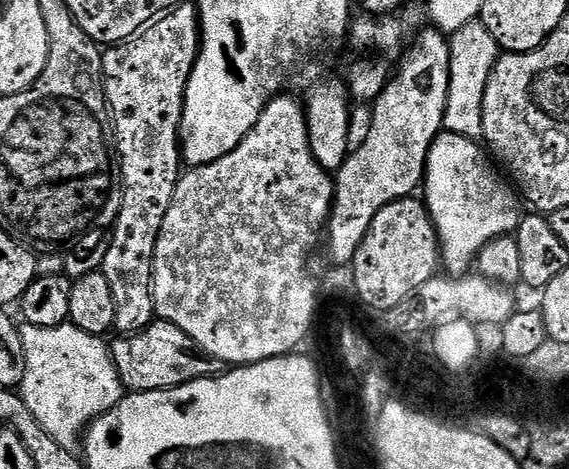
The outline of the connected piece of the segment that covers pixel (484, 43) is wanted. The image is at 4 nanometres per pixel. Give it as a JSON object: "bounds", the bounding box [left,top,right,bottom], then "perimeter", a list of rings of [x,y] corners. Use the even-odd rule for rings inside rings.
{"bounds":[443,20,501,141],"perimeter":[[[479,20],[468,22],[463,28],[450,35],[449,82],[447,108],[444,110],[443,128],[451,134],[461,135],[473,141],[480,141],[482,132],[482,104],[486,94],[487,80],[494,70],[501,49],[485,24]]]}

